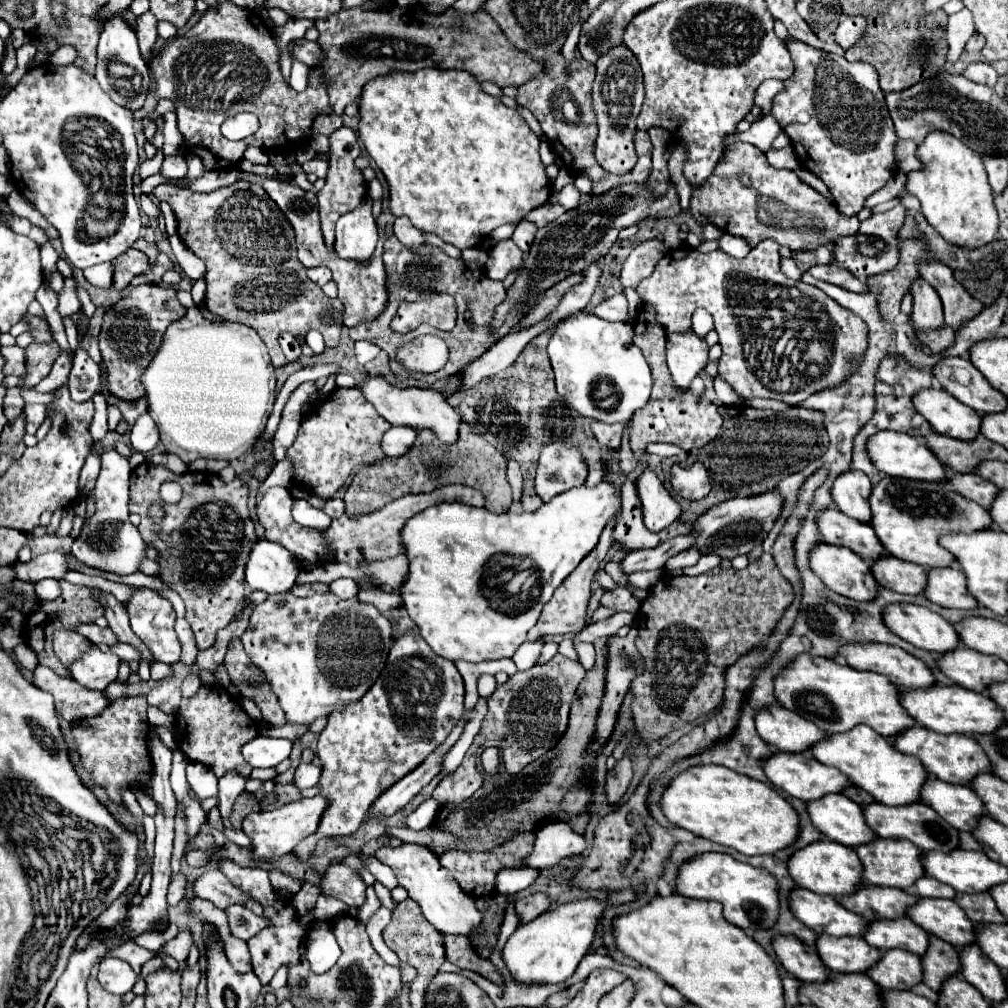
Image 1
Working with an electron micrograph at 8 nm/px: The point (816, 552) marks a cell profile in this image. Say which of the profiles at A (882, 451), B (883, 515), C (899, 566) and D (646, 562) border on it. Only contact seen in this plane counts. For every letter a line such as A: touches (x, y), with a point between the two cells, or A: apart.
A: apart
B: apart
C: touches (872, 574)
D: apart

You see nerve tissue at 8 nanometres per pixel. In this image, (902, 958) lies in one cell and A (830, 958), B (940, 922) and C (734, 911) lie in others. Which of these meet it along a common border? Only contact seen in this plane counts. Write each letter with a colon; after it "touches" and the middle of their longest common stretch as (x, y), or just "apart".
A: touches (874, 962)
B: apart
C: apart

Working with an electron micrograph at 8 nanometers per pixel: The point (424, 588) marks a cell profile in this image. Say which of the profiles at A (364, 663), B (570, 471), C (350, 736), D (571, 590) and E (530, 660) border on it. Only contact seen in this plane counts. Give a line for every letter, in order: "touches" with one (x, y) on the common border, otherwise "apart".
A: apart
B: touches (563, 492)
C: touches (432, 648)
D: touches (569, 575)
E: touches (517, 648)

